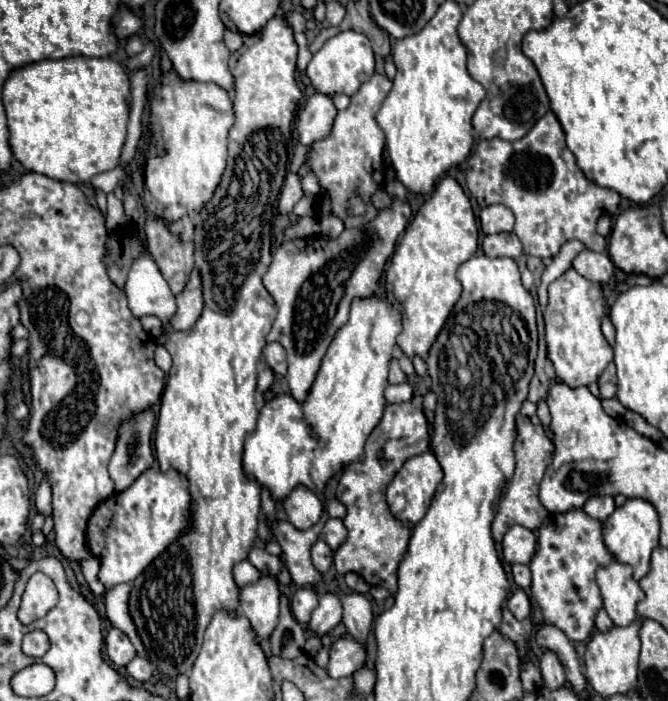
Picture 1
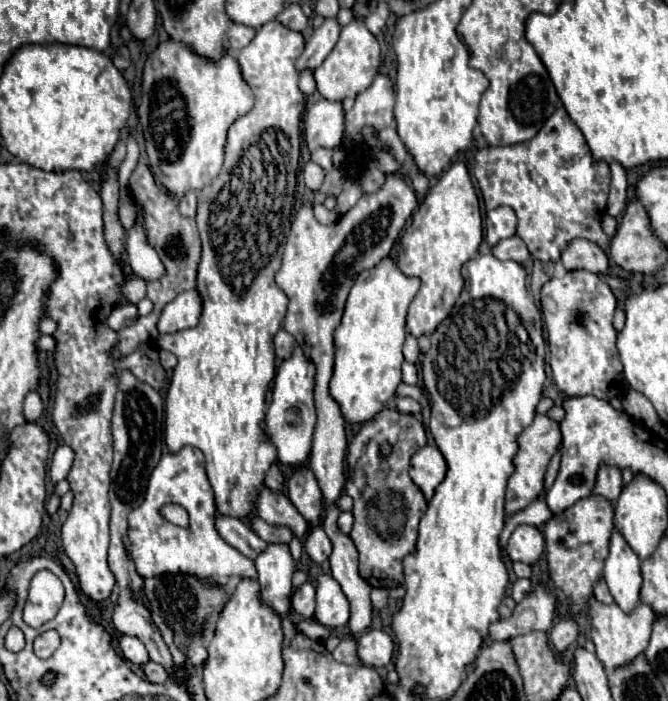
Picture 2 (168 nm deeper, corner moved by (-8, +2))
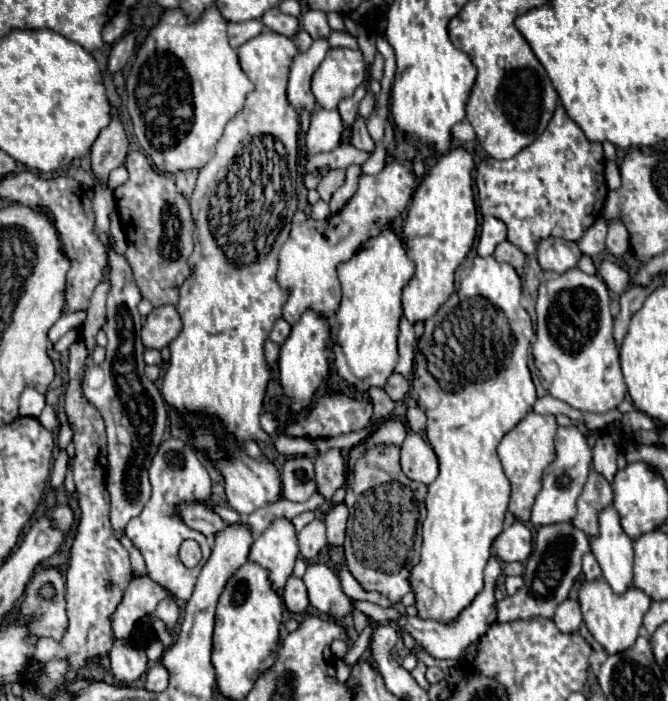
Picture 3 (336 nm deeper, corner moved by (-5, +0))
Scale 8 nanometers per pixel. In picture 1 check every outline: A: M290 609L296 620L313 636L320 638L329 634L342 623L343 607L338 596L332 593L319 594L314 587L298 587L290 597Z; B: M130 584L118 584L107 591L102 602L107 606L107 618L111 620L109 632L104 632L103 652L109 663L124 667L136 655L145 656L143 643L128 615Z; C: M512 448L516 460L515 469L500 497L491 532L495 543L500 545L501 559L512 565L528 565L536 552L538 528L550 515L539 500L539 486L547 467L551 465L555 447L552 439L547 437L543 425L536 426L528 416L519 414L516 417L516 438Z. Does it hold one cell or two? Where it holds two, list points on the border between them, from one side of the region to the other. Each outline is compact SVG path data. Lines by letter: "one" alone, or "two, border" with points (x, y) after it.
A: two, border (320, 594), (318, 603), (310, 615), (306, 626)
B: two, border (109, 626), (118, 627), (130, 639), (137, 654)
C: two, border (536, 532), (523, 525), (515, 524), (504, 534), (500, 545)

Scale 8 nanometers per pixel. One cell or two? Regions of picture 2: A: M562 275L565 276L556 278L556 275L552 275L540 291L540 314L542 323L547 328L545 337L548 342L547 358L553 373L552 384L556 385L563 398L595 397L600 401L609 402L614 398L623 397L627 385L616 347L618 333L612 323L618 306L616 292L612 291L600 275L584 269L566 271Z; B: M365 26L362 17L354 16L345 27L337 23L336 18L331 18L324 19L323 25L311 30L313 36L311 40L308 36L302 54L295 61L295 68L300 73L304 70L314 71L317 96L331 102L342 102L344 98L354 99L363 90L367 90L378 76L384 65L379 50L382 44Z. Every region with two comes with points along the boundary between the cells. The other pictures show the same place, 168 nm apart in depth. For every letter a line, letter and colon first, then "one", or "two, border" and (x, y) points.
A: one
B: two, border (342, 27), (332, 49), (313, 70)

